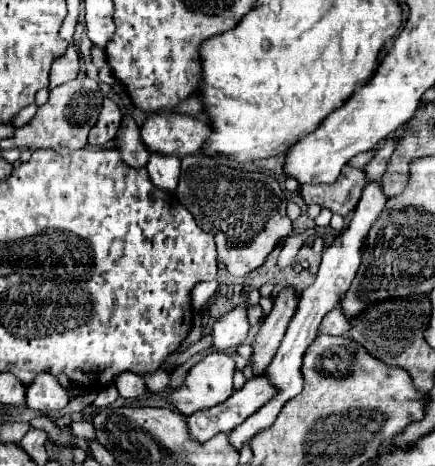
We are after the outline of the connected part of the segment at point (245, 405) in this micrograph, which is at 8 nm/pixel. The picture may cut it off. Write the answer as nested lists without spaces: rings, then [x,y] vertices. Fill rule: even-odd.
[[[254,376],[244,384],[240,392],[234,392],[226,402],[188,416],[186,424],[188,424],[190,440],[204,444],[220,432],[230,434],[236,426],[242,424],[242,420],[254,414],[272,396],[274,396],[274,388],[270,386],[268,378]]]

